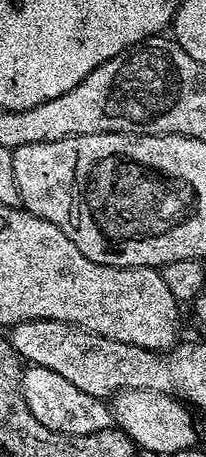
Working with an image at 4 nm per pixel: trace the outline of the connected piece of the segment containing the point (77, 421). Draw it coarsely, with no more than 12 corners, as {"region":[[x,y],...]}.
{"region":[[28,365],[23,402],[53,432],[112,429],[112,407]]}

